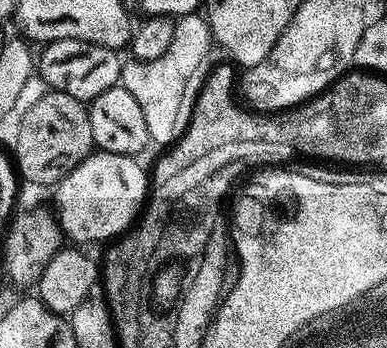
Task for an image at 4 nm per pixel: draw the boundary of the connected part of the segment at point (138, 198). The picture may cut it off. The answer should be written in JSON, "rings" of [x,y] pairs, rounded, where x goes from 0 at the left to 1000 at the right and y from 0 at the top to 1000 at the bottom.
{"rings":[[[245,434],[147,523],[137,543],[140,609],[155,661],[194,690],[186,695],[276,698],[341,655],[354,615],[372,598],[385,552],[382,500],[370,500],[354,466],[349,451]]]}

